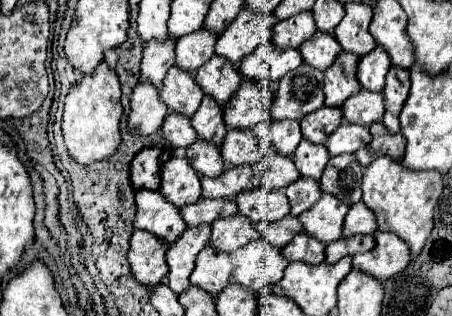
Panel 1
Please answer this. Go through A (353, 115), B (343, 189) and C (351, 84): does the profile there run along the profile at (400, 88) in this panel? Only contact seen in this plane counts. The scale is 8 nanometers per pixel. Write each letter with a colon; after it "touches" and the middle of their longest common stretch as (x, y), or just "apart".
A: touches (384, 105)
B: apart
C: apart

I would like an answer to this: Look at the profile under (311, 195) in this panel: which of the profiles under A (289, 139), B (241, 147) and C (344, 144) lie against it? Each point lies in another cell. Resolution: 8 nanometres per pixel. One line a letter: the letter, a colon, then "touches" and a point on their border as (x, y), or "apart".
A: apart
B: apart
C: apart

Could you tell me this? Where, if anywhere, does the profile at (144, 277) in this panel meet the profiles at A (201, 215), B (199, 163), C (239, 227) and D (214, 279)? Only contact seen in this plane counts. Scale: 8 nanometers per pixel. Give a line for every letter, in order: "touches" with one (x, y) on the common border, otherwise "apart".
A: apart
B: apart
C: apart
D: apart

